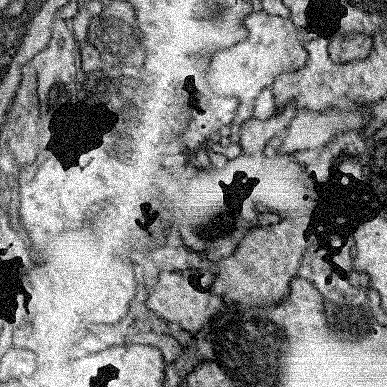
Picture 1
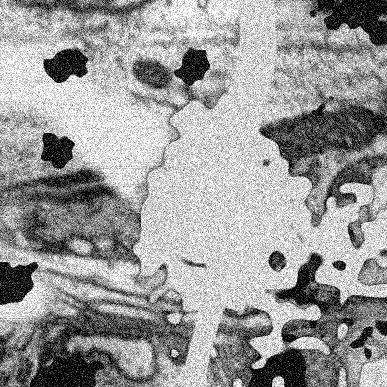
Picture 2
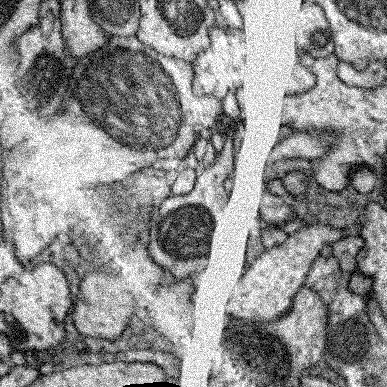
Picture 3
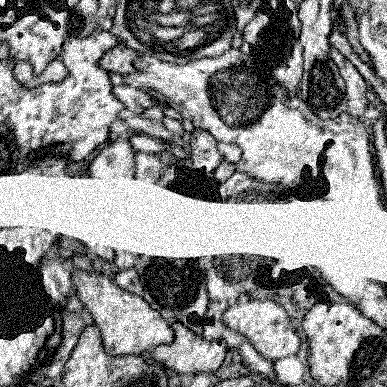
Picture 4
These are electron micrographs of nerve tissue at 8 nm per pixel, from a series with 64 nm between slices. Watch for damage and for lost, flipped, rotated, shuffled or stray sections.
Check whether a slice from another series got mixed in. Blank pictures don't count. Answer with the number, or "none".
2

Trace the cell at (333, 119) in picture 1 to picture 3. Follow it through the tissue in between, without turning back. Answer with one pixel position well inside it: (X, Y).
(302, 147)

